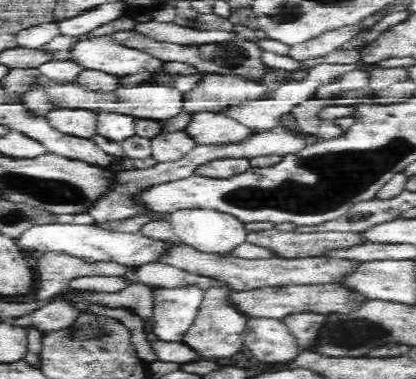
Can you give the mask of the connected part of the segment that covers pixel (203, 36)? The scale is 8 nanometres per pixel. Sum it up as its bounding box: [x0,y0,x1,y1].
[132,19,238,45]

